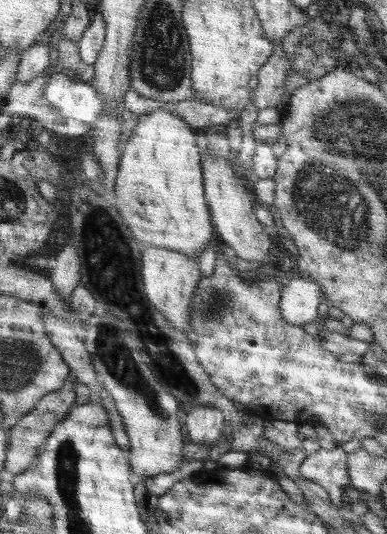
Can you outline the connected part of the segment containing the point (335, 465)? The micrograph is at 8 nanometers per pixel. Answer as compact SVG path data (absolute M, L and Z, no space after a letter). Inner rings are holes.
M320 449L316 453L307 454L299 466L301 476L324 487L330 502L344 513L347 506L343 502L342 489L351 484L347 470L348 456L344 449L338 449L337 452Z

